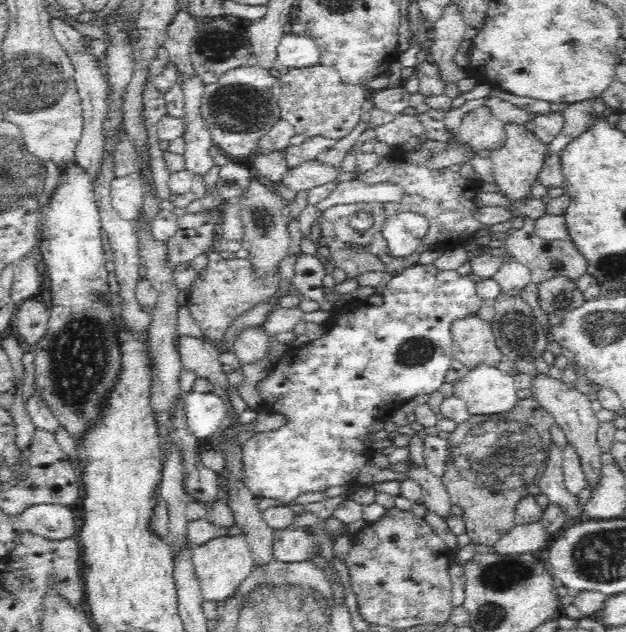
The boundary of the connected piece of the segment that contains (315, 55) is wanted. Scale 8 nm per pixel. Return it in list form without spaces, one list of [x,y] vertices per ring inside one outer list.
[[[294,33],[286,34],[278,46],[278,62],[289,69],[318,66],[320,50],[314,40]]]

